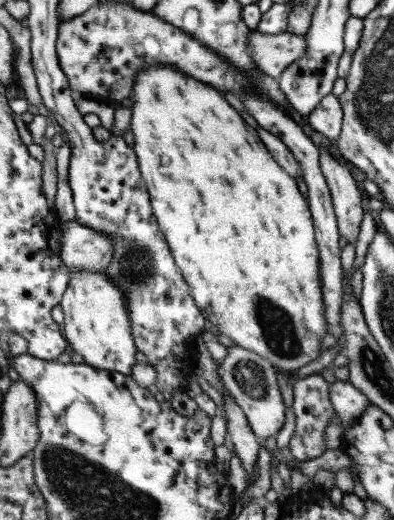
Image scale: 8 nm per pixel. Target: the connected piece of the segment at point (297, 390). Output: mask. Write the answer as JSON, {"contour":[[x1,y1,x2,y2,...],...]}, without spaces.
{"contour":[[320,374,310,375,298,379,293,385,295,414,295,431,287,447,288,453,297,460,313,460,327,452,325,446,325,428,331,424,336,414,330,399,331,384]]}

